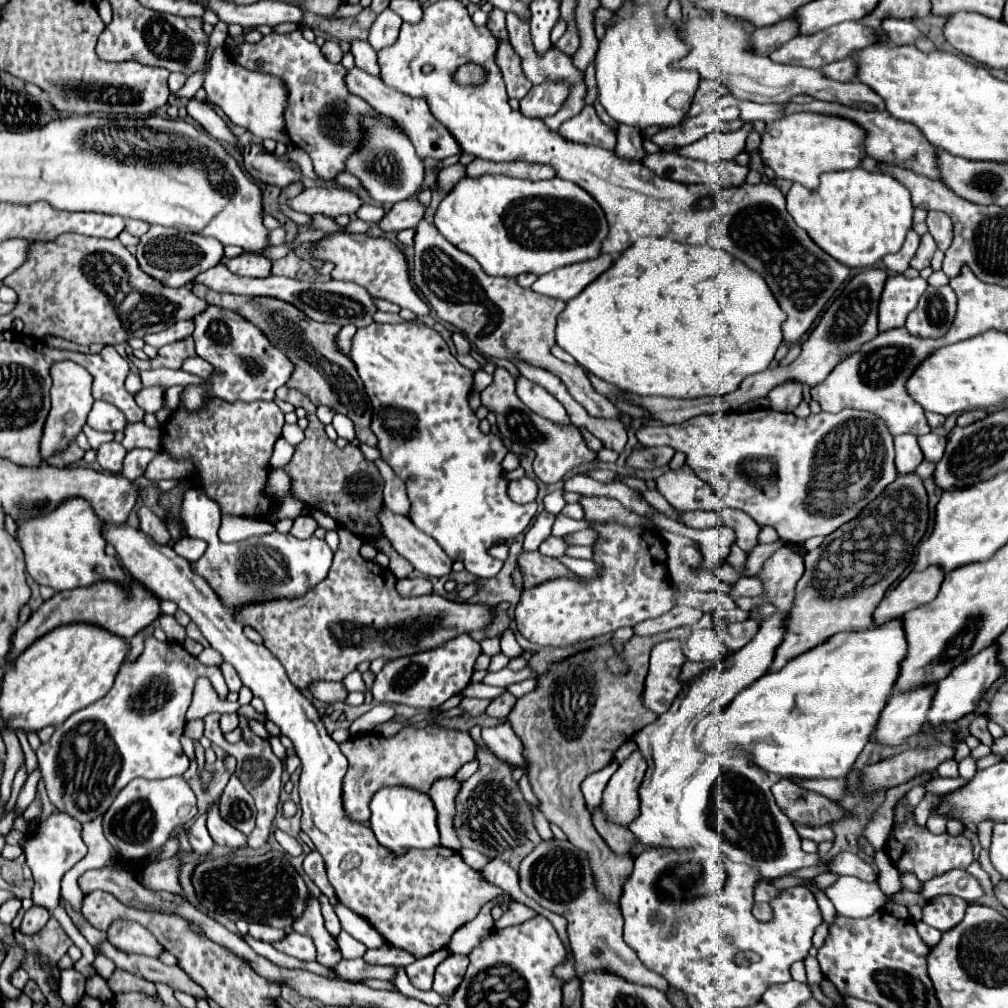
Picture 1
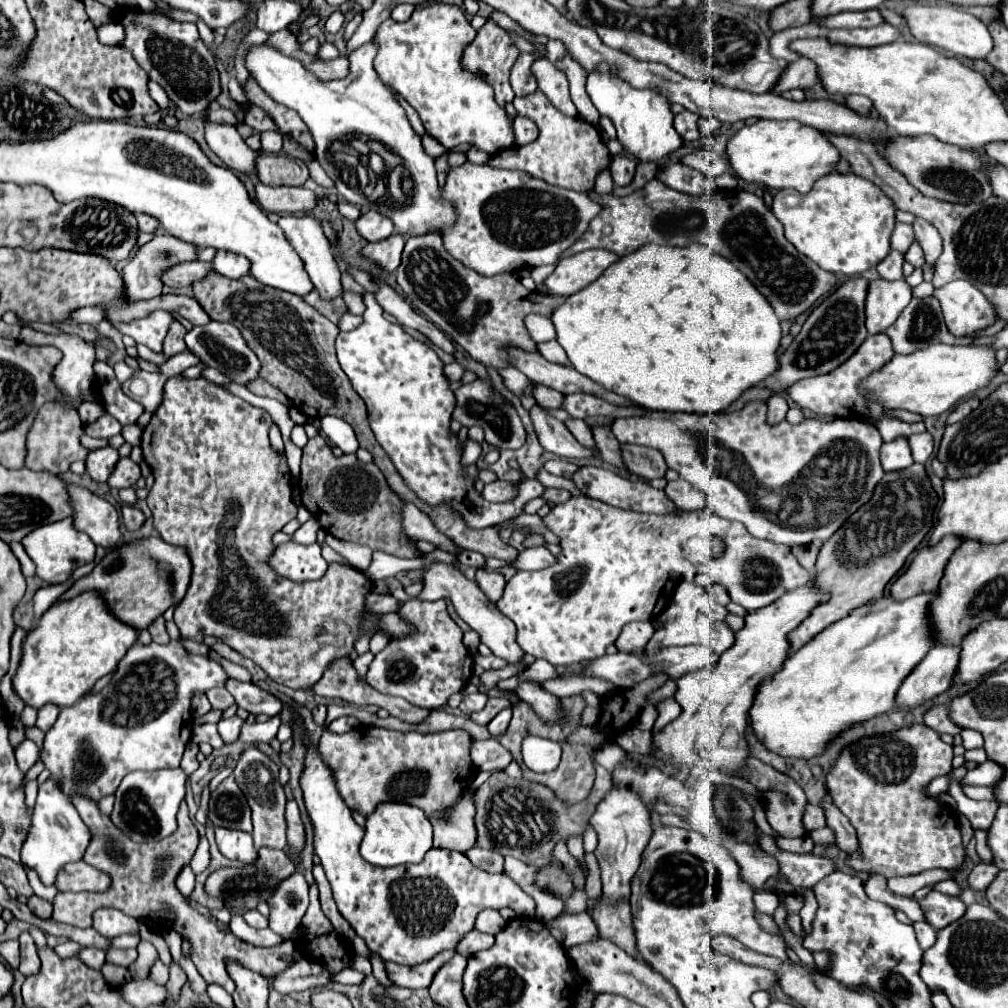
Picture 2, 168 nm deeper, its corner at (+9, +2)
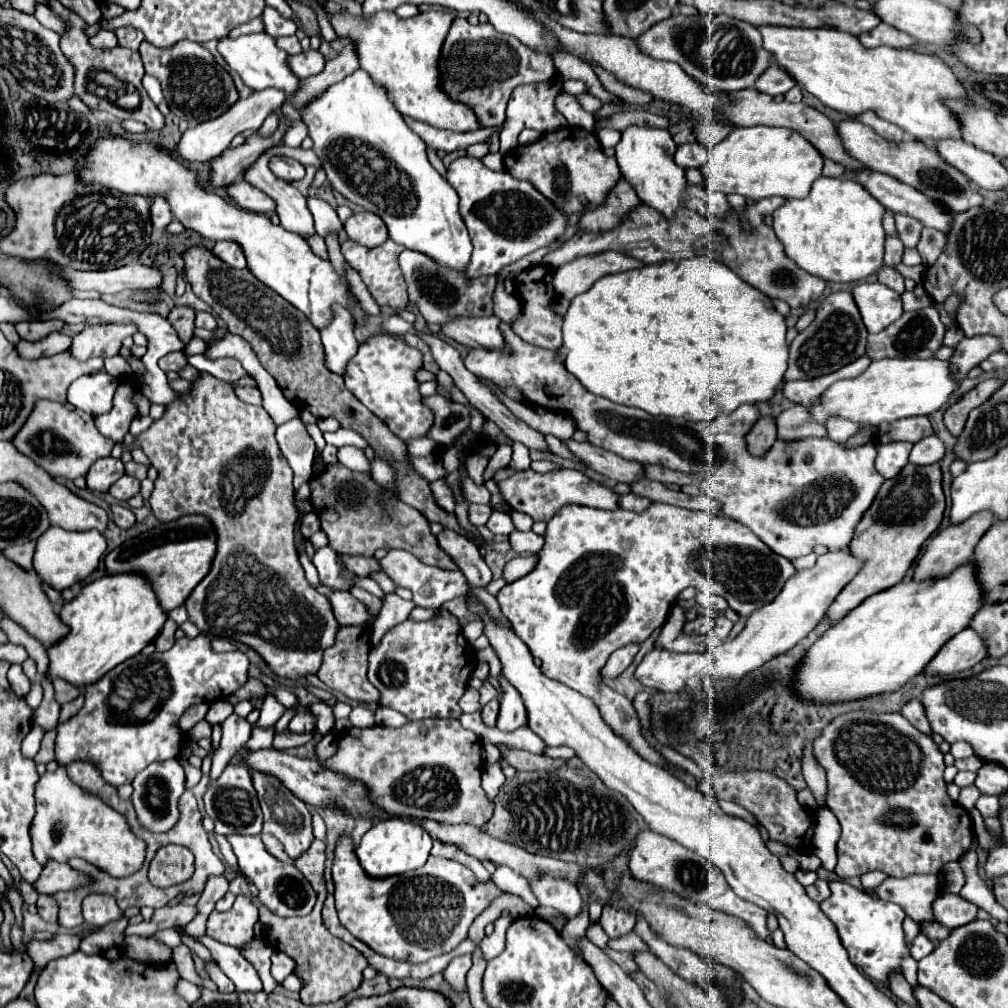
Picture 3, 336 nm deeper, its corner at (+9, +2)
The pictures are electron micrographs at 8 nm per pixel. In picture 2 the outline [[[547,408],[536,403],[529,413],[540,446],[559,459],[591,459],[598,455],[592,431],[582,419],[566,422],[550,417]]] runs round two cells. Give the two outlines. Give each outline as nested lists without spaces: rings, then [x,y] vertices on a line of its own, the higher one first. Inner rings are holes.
[[[536,403],[529,413],[539,444],[546,452],[565,460],[591,459],[598,455],[595,449],[580,444],[566,425],[550,417],[546,409]]]
[[[569,419],[566,422],[563,422],[568,428],[569,433],[572,433],[574,438],[580,442],[580,444],[595,449],[595,443],[593,439],[592,431],[589,426],[587,426],[587,422],[582,419]]]

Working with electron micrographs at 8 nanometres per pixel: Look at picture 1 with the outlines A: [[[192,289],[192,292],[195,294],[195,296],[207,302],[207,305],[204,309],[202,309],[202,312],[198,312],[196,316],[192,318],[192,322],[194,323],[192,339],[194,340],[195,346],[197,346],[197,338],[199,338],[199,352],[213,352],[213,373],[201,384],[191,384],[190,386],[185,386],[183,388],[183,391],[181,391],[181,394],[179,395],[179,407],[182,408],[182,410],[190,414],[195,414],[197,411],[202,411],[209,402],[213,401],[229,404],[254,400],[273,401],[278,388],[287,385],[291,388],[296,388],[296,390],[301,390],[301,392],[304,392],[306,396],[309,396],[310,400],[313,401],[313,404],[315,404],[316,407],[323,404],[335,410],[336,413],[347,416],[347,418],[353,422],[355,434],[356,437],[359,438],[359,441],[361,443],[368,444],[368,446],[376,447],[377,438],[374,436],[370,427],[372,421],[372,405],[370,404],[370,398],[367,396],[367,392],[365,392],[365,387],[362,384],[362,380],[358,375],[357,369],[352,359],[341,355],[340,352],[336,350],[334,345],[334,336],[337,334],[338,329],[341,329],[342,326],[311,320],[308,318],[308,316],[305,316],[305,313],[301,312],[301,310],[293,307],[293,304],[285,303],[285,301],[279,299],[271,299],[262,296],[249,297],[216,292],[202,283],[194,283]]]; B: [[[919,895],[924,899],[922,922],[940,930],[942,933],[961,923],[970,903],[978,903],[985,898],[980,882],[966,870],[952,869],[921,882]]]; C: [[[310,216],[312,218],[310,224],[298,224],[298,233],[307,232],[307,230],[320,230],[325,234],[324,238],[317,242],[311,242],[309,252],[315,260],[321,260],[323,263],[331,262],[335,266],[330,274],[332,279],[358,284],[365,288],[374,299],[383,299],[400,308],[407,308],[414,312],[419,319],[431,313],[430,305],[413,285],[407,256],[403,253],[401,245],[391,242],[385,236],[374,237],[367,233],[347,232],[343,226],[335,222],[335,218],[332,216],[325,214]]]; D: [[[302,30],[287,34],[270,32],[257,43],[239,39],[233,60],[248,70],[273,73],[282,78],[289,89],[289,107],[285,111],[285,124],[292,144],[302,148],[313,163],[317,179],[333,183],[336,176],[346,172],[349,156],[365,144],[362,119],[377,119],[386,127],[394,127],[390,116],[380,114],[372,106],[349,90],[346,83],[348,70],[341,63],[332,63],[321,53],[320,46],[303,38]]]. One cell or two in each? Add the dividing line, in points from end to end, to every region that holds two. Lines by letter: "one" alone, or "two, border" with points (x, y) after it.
A: two, border (207, 305), (211, 303), (236, 311), (278, 345), (295, 365), (287, 384)
B: two, border (969, 903), (958, 895), (943, 894), (933, 897), (925, 904)
C: one
D: one

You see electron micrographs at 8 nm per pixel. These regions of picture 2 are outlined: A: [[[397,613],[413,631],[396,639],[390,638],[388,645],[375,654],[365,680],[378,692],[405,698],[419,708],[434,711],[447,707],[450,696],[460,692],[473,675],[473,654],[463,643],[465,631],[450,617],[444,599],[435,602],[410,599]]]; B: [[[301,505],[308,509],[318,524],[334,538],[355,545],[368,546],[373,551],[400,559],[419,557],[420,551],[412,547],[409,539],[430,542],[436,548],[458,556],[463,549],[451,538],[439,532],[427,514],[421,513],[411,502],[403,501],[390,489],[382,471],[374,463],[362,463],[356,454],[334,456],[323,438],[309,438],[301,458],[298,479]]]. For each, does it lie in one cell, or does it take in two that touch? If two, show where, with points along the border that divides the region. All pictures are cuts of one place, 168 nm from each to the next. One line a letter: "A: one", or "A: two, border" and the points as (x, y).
A: one
B: two, border (404, 501), (401, 522), (403, 530), (409, 538)

